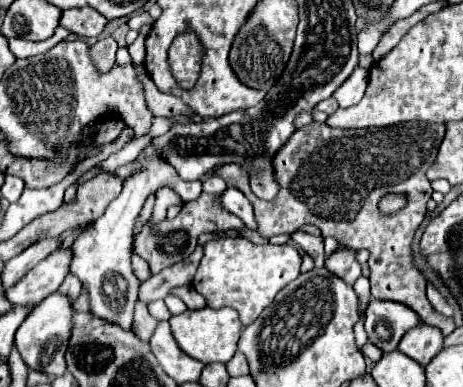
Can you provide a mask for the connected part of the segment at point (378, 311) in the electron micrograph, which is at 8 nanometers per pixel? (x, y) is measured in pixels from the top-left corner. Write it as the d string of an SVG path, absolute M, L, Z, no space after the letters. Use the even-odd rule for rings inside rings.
M370 300L364 314L368 340L382 352L396 350L404 332L414 328L418 322L420 318L412 308L404 308L404 304L396 304L392 300Z

